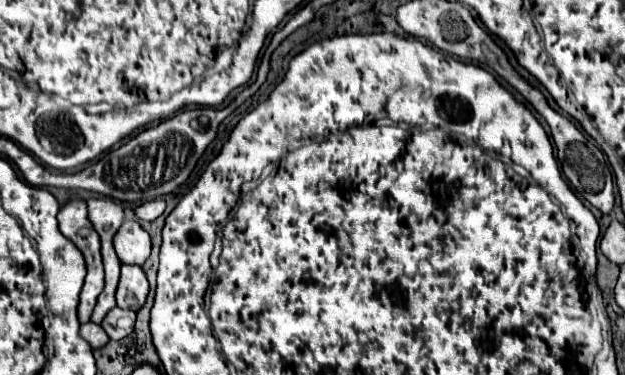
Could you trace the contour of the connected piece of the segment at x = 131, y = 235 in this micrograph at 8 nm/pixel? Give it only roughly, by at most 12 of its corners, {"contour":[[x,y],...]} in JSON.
{"contour":[[137,221],[119,227],[113,245],[121,263],[143,265],[151,237]]}

